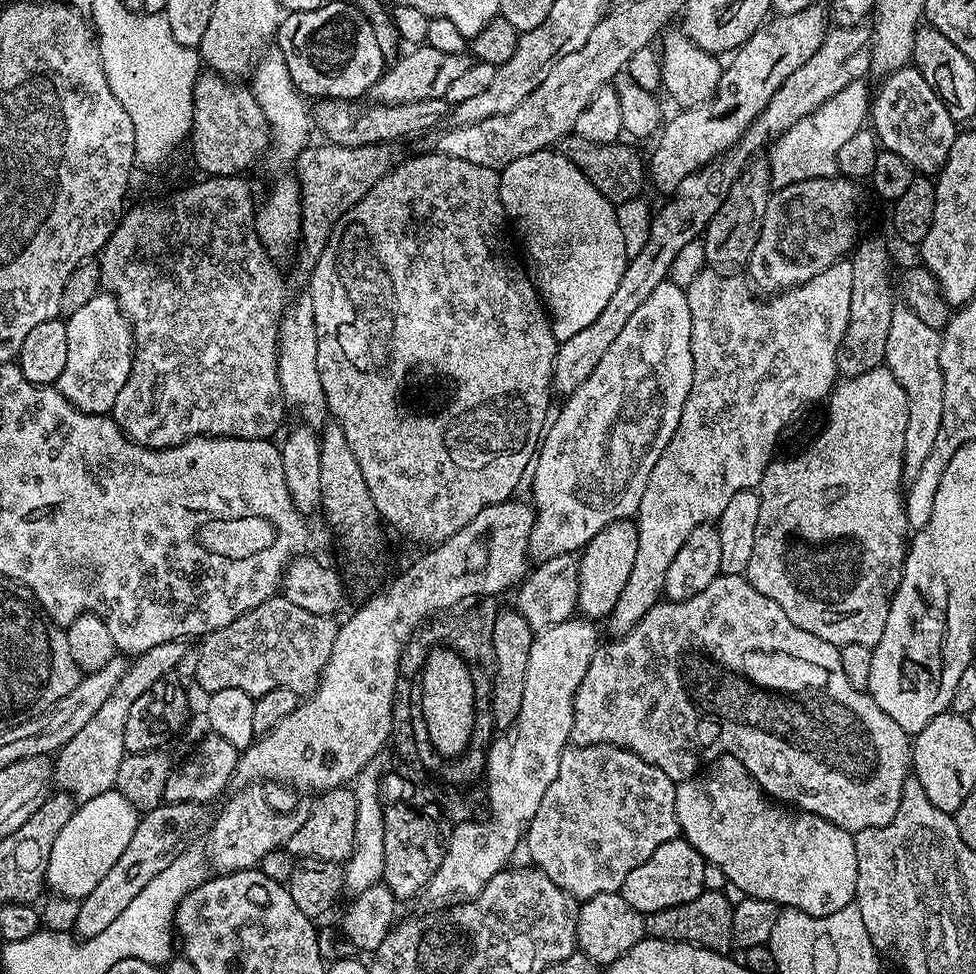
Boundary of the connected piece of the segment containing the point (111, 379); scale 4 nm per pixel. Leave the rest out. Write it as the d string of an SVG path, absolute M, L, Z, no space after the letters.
M100 290L92 297L86 306L79 307L72 316L66 320L66 334L68 335L68 353L66 354L66 370L62 370L56 379L55 387L80 412L88 412L92 416L102 416L111 413L114 398L126 386L126 378L130 378L132 365L132 325L124 317L124 312L118 302L107 292Z

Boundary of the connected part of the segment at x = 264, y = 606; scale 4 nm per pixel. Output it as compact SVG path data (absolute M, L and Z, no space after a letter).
M277 594L230 622L230 626L222 626L217 632L209 632L199 641L200 653L195 683L201 684L208 694L218 690L242 690L255 698L266 694L266 690L285 688L294 690L301 698L307 697L316 691L320 684L320 675L330 662L337 627L337 621L333 617L310 614L310 610L302 610L302 606L294 606L294 602L290 602L282 594Z

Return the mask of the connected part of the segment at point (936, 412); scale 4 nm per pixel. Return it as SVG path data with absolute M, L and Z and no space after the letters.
M893 307L890 318L890 335L886 338L884 364L898 378L902 390L906 390L908 413L906 414L906 442L902 446L902 470L905 481L918 478L922 462L930 458L934 441L942 430L942 406L944 405L944 383L940 365L940 338L937 329L926 326L913 308Z

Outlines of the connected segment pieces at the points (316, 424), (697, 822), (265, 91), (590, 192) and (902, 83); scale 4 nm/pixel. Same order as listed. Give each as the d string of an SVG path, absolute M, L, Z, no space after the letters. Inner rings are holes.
M301 298L297 304L289 303L280 317L278 338L278 382L282 386L285 405L289 409L300 408L303 423L319 430L329 419L326 394L322 390L322 378L318 374L318 338L314 326L312 301Z
M720 756L718 759L711 761L703 770L697 772L696 775L691 776L689 780L679 781L676 786L676 813L678 814L678 822L680 823L680 836L688 840L690 846L694 846L694 850L698 850L698 854L704 857L707 863L718 866L718 869L722 870L725 874L727 883L732 888L733 886L736 887L740 891L740 894L744 896L769 900L784 908L797 908L799 912L805 912L811 916L834 914L834 910L842 910L842 906L855 901L856 887L858 886L858 854L856 853L855 835L842 830L838 826L834 826L834 822L830 822L818 814L793 810L791 807L769 798L761 790L760 783L749 774L744 763L738 758Z
M265 51L250 73L251 80L250 90L264 115L264 122L270 133L271 147L273 144L282 155L289 158L299 156L305 148L309 147L308 135L314 132L314 125L309 101L302 95L298 85L292 81L283 51Z
M545 150L526 154L518 162L510 162L499 173L500 201L504 207L507 223L516 231L520 244L524 247L524 260L528 279L537 293L552 321L552 333L558 342L574 338L580 330L586 330L598 314L606 307L606 302L618 290L622 274L630 259L626 250L626 238L622 238L622 226L618 226L616 205L603 196L559 151Z
M914 66L899 68L891 72L889 76L883 77L880 93L875 93L874 99L870 104L870 127L876 134L876 139L880 142L880 147L885 152L899 154L906 158L906 162L916 174L936 174L943 168L948 161L950 146L954 146L954 138L958 134L958 124L950 118L950 112L934 94L930 82L922 78L922 74Z

